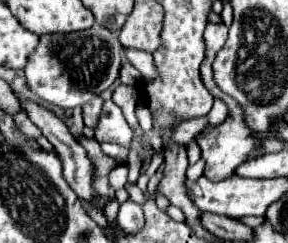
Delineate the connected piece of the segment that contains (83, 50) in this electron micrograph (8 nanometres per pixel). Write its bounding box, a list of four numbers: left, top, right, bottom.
[23,24,123,108]

